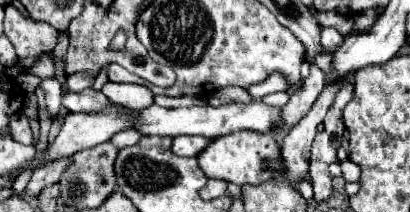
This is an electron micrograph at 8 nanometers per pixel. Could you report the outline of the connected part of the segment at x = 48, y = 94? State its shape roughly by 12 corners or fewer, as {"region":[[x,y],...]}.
{"region":[[55,76],[41,80],[51,118],[61,108],[61,84]]}

